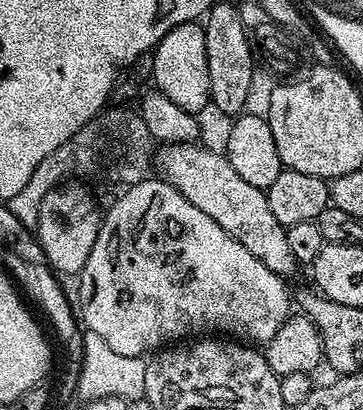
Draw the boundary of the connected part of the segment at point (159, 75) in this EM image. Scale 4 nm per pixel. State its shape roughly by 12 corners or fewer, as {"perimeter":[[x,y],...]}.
{"perimeter":[[199,23],[157,42],[151,83],[182,110],[209,107],[210,66]]}

